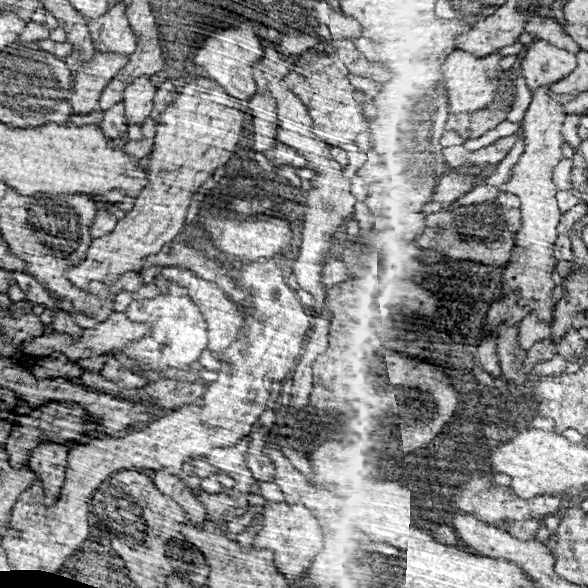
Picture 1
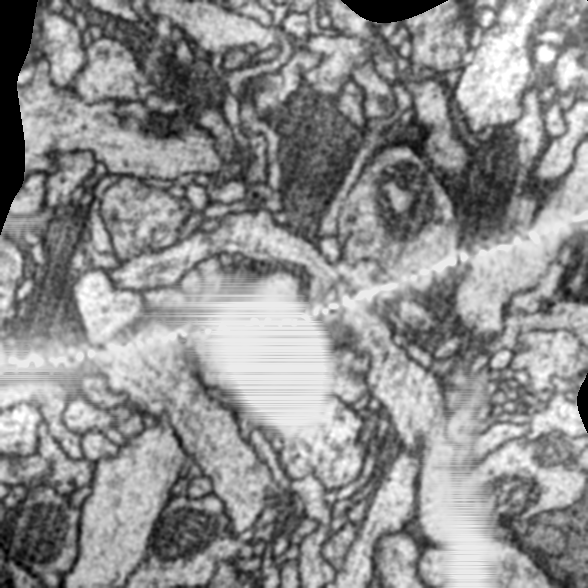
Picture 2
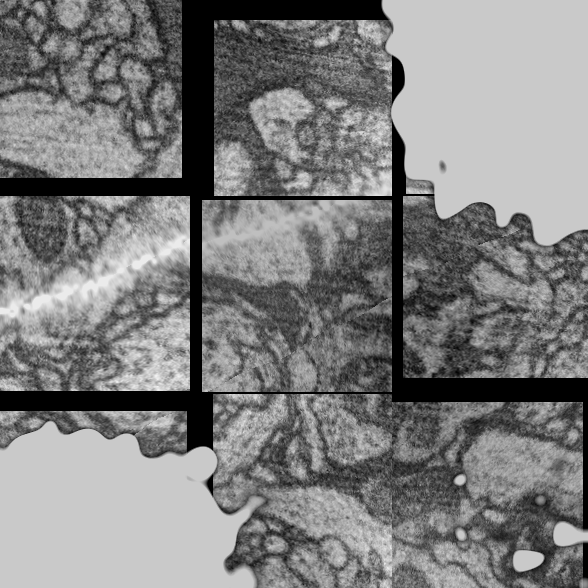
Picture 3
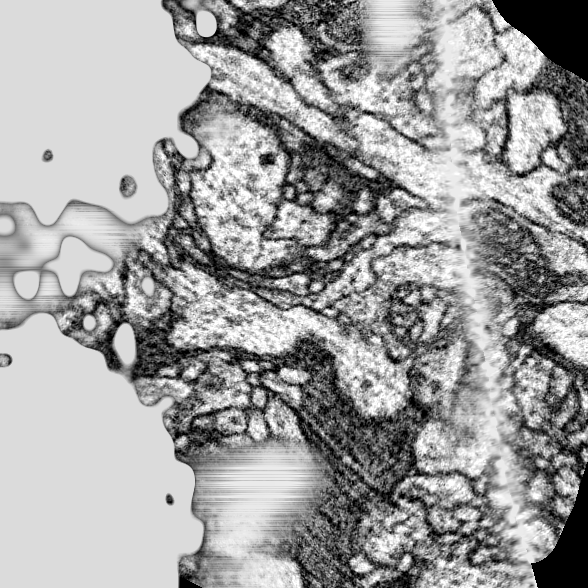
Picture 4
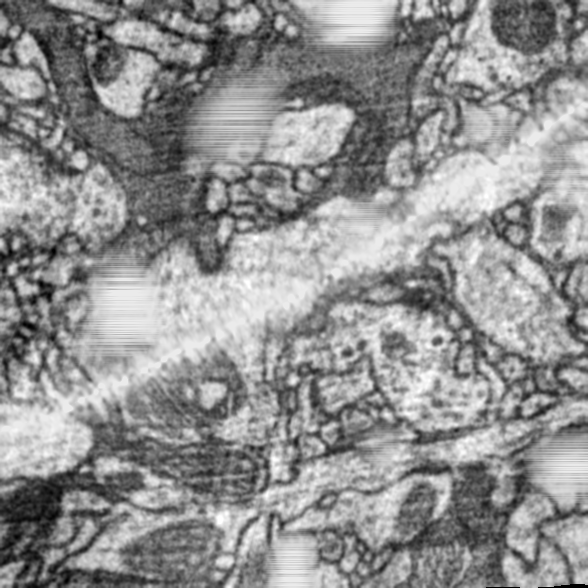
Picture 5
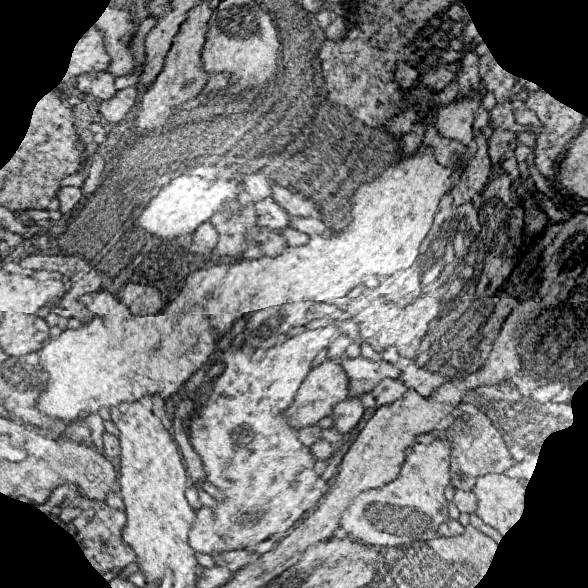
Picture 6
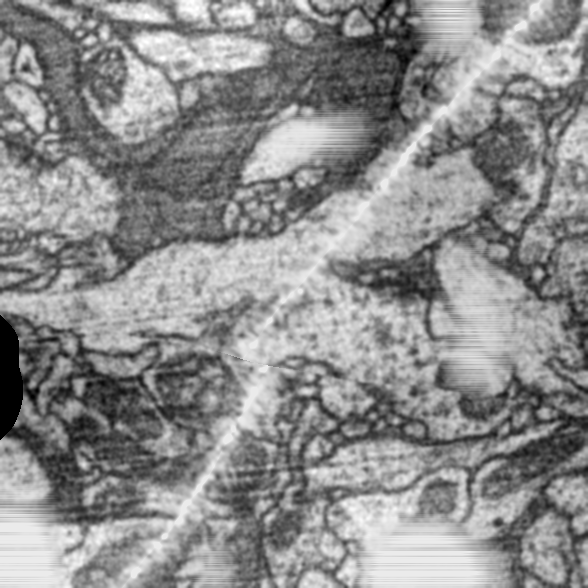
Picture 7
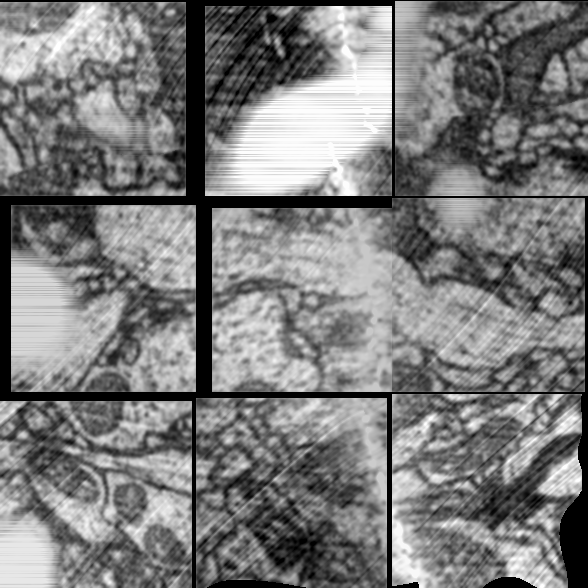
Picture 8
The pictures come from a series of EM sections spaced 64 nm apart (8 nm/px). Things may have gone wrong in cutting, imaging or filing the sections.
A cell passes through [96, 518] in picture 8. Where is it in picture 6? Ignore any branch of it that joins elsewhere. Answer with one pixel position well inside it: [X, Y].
[325, 571]

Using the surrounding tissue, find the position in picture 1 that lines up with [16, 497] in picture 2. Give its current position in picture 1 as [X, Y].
[53, 57]

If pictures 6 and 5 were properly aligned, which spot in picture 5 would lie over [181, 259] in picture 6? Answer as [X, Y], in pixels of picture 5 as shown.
[340, 176]

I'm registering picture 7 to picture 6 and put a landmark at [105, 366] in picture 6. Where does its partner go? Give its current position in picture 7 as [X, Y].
[439, 199]

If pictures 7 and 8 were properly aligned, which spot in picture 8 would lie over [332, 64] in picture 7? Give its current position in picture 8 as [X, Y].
[249, 33]

